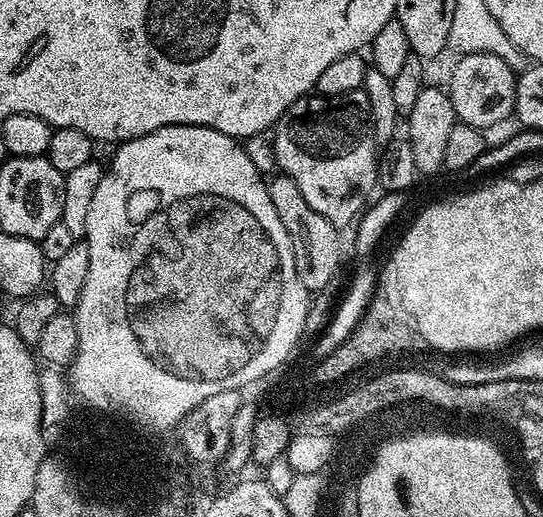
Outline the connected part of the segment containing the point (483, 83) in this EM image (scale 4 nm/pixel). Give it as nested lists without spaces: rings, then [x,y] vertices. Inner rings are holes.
[[[468,54],[458,56],[455,61],[448,83],[455,117],[463,124],[483,130],[489,130],[501,120],[511,119],[518,81],[508,62],[504,62],[504,58],[496,58],[496,54]]]

